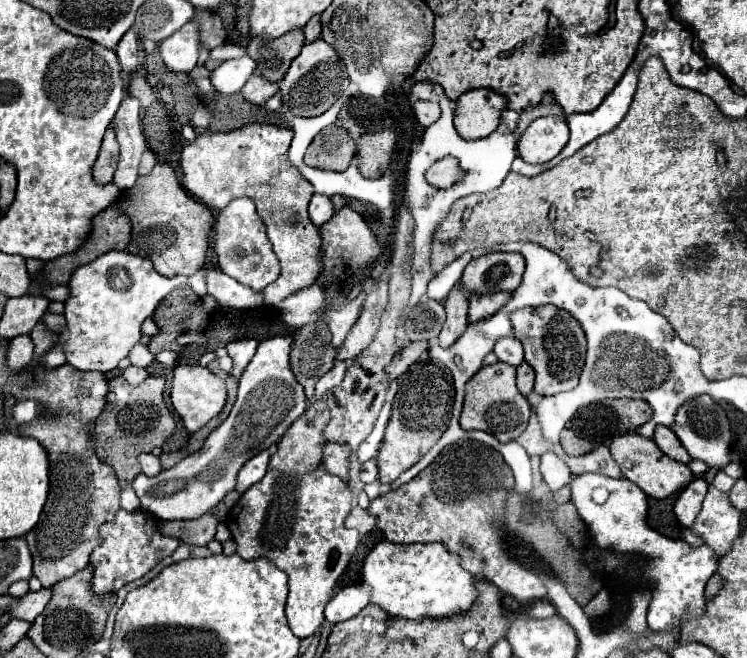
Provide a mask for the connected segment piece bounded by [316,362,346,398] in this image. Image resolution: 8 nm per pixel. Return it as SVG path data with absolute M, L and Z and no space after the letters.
M336 362L334 368L332 368L330 372L326 372L326 374L318 380L318 384L316 384L316 398L322 398L326 392L330 392L330 388L338 386L338 384L342 382L344 374L346 374L346 364L344 364L344 362Z

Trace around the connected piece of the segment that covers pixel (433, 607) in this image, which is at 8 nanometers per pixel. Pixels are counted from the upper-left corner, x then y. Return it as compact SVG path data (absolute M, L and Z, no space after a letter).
M380 542L366 556L362 566L364 582L372 586L372 600L390 616L410 620L446 618L464 612L476 600L472 574L460 566L458 556L450 554L442 544L410 544L400 546Z

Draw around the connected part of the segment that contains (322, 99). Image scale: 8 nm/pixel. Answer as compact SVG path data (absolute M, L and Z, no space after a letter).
M318 38L310 44L304 44L300 54L290 64L286 76L280 80L282 104L294 116L318 116L340 98L340 94L348 88L348 82L350 80L346 74L346 66L342 64L342 58L334 52L334 48L330 48L330 44Z

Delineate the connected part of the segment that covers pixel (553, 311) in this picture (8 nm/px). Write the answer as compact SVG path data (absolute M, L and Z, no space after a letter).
M540 306L540 308L522 308L512 312L512 328L514 336L524 346L526 362L536 372L536 394L554 396L558 392L566 392L576 388L584 356L586 356L586 338L580 324L556 306Z

